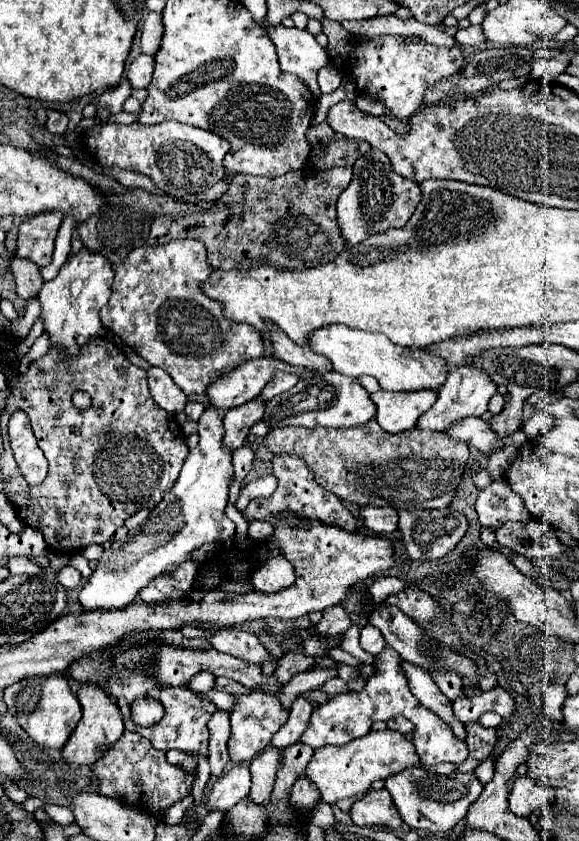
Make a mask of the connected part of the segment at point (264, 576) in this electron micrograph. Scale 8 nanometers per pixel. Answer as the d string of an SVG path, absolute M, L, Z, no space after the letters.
M275 556L273 560L265 560L265 564L253 572L251 584L259 592L277 592L295 582L295 570L285 560L285 556Z

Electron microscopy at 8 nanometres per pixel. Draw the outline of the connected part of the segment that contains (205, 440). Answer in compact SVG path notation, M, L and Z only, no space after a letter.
M207 408L199 418L199 436L199 446L189 450L175 486L163 496L161 504L151 510L145 524L129 530L125 540L113 540L111 546L105 548L103 556L97 560L97 568L79 592L83 610L125 608L133 604L135 596L149 580L175 572L203 544L225 542L233 536L235 524L225 514L233 466L231 452L221 442L223 420L215 408Z

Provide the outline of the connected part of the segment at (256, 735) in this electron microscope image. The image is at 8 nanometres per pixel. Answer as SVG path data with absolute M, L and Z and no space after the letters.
M253 692L253 694L247 694L247 696L235 696L235 708L231 710L231 738L227 742L227 748L229 748L229 756L231 756L231 762L235 764L241 764L241 762L249 762L253 760L257 754L261 754L273 734L285 724L289 712L285 712L279 704L279 700L271 694L265 694L265 692Z

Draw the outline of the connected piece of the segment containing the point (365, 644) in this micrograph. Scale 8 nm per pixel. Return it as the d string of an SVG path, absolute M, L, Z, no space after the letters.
M367 624L363 630L361 630L361 638L359 638L359 644L365 652L377 656L381 652L386 643L381 632L377 632L377 628L373 628L371 624Z

